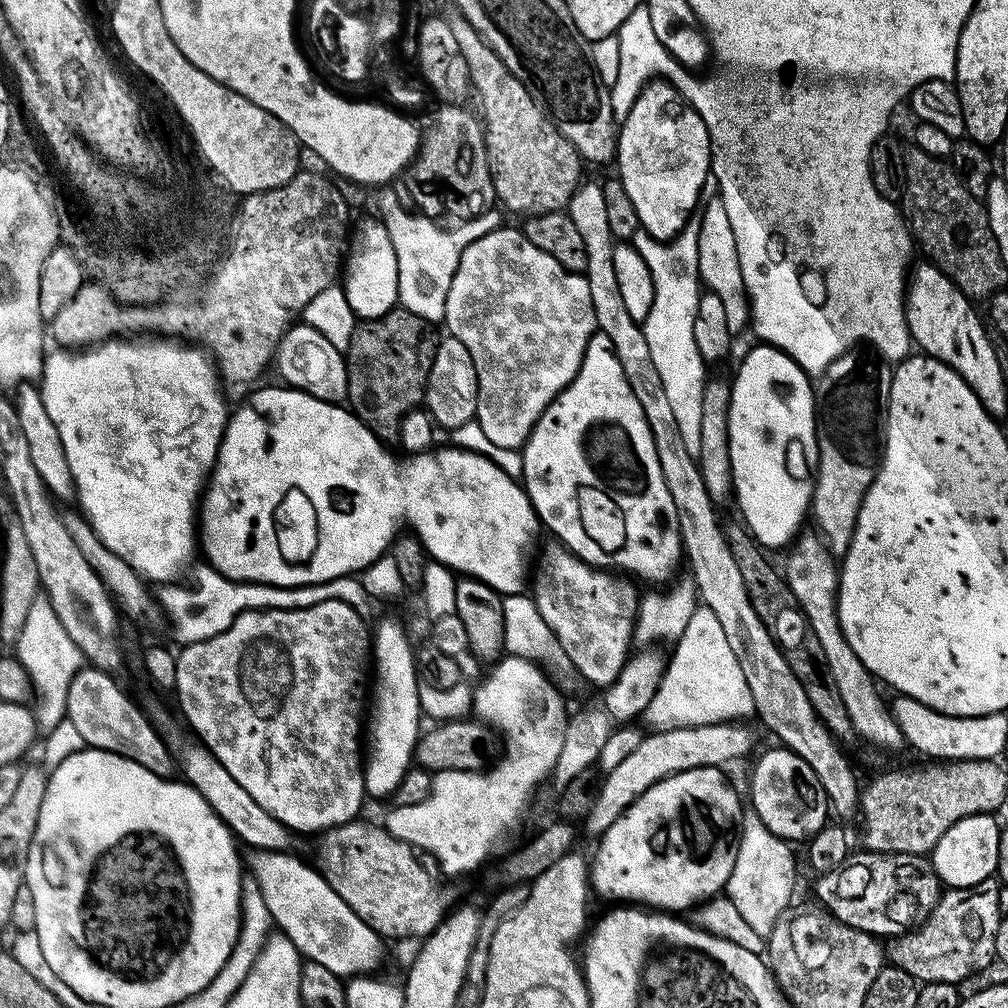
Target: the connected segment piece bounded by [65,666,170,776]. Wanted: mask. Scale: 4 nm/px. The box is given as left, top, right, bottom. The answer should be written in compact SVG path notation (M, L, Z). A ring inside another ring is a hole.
M84 666L70 682L66 698L66 720L84 739L89 748L117 752L119 756L130 758L146 766L154 774L164 776L168 768L170 749L156 729L152 727L149 717L139 706L116 685L117 677L100 668Z

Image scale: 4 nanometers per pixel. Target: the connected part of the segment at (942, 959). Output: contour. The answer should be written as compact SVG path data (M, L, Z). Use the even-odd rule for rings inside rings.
M989 878L981 882L980 884L975 884L973 888L948 888L947 891L943 893L940 897L940 901L937 902L937 906L933 909L929 918L923 925L916 927L911 932L897 937L891 944L890 948L887 947L886 956L889 963L893 967L906 970L906 974L910 974L916 979L921 985L928 983L950 983L959 985L960 980L964 980L967 976L972 976L975 972L980 972L983 968L988 968L991 964L994 964L996 960L996 951L994 950L994 938L998 934L998 926L1000 925L1002 919L1002 913L1000 913L1000 891L1002 891L1001 885L997 883L995 879Z

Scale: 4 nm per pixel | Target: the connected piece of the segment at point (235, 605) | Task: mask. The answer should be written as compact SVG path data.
M204 566L196 584L187 588L184 582L168 582L163 585L158 601L166 620L172 623L172 632L180 639L181 645L193 644L218 634L231 624L235 616L249 607L252 600L253 585L228 580L211 567Z

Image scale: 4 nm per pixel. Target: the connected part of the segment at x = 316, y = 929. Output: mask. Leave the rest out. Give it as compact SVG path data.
M252 850L246 856L247 871L258 882L262 896L266 898L266 908L270 910L273 925L283 935L294 942L304 960L318 962L318 966L326 966L335 976L341 978L359 977L361 974L372 974L384 956L384 944L380 933L374 931L369 924L362 922L354 910L339 894L332 889L323 872L312 868L304 860L299 860L291 851L269 852Z

